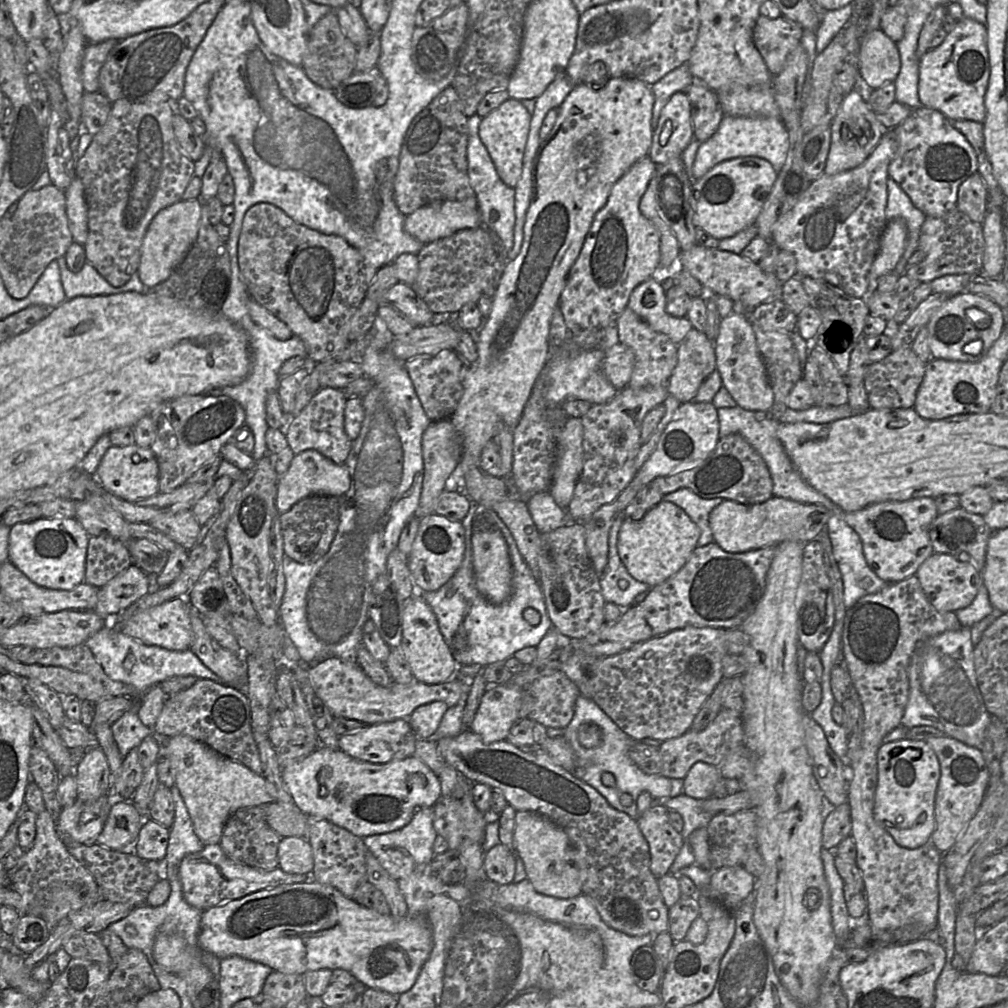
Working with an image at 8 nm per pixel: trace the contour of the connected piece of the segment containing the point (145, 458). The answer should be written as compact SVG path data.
M135 443L127 446L111 445L101 458L95 473L95 477L105 490L129 502L156 495L159 492L158 476L157 460L150 447L141 447Z

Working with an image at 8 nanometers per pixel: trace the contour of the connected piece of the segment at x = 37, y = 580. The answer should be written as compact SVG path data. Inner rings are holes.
M40 518L10 527L8 561L36 585L72 590L84 582L89 535L75 518Z

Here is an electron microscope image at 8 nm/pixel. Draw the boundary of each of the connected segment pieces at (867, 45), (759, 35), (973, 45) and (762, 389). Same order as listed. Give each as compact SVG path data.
M880 29L871 31L861 40L856 67L860 79L872 89L894 82L900 70L896 43Z
M760 15L753 29L753 42L773 76L779 75L791 51L801 44L803 28L779 16L769 19Z
M973 19L958 20L943 42L929 49L919 63L918 97L923 107L943 113L950 121L982 123L986 117L984 97L990 75L986 26Z
M732 312L722 319L714 349L716 370L721 375L723 387L731 394L737 405L754 412L770 410L774 403L774 393L748 316Z

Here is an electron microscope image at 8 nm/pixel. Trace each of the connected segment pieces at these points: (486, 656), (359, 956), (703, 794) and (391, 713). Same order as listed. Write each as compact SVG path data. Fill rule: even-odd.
M470 500L469 511L461 521L465 529L465 551L459 569L439 590L420 592L420 596L436 615L440 632L452 651L453 638L460 625L465 629L468 639L467 649L453 651L457 665L480 665L484 668L497 662L503 663L508 658L513 657L515 652L523 648L536 648L544 636L553 629L553 625L547 613L539 581L533 576L528 565L523 560L511 532L493 510L489 511L509 550L512 565L512 593L504 603L493 605L477 590L472 562L471 526L476 510L479 507L483 506L474 500ZM527 608L532 608L540 614L540 622L537 626L530 625L523 618L524 610Z
M310 879L302 883L279 885L259 890L240 899L230 900L203 910L198 933L203 951L220 959L240 956L260 962L285 974L301 974L319 969L343 969L367 988L393 995L410 990L433 948L431 928L423 916L395 919L361 906L336 888Z
M697 762L684 778L683 793L694 799L722 798L729 795L725 781L718 767Z
M337 657L308 666L308 673L316 695L333 716L357 720L366 725L408 719L417 707L434 701L442 701L448 708L452 707L466 697L470 689L470 681L463 678L450 678L441 684L424 684L417 680L410 684L392 682L390 686L383 687L374 683L357 663L351 664Z

